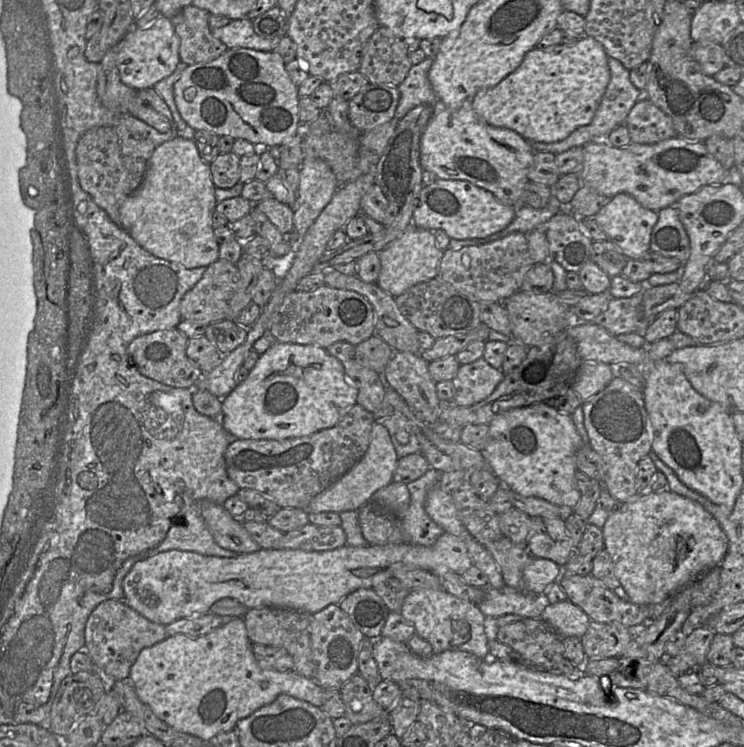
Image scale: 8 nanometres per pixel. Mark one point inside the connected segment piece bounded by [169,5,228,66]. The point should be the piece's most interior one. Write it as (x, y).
(197, 44)

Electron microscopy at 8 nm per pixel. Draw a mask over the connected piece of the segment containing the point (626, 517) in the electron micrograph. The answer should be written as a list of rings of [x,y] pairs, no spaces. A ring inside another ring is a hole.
[[[670,490],[640,493],[610,513],[602,528],[604,548],[610,554],[614,572],[627,594],[638,605],[659,604],[719,566],[728,551],[728,539],[713,515],[698,502]]]

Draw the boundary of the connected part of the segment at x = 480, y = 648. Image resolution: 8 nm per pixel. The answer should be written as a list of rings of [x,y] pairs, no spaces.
[[[410,589],[400,613],[414,626],[416,634],[431,644],[434,653],[460,650],[481,659],[490,659],[485,616],[476,604],[445,590]]]

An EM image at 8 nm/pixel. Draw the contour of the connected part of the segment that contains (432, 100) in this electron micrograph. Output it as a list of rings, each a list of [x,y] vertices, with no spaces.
[[[426,57],[419,64],[412,65],[404,81],[397,86],[400,98],[394,118],[401,120],[410,110],[423,104],[432,106],[434,113],[441,108],[428,78],[433,61],[434,58]]]

